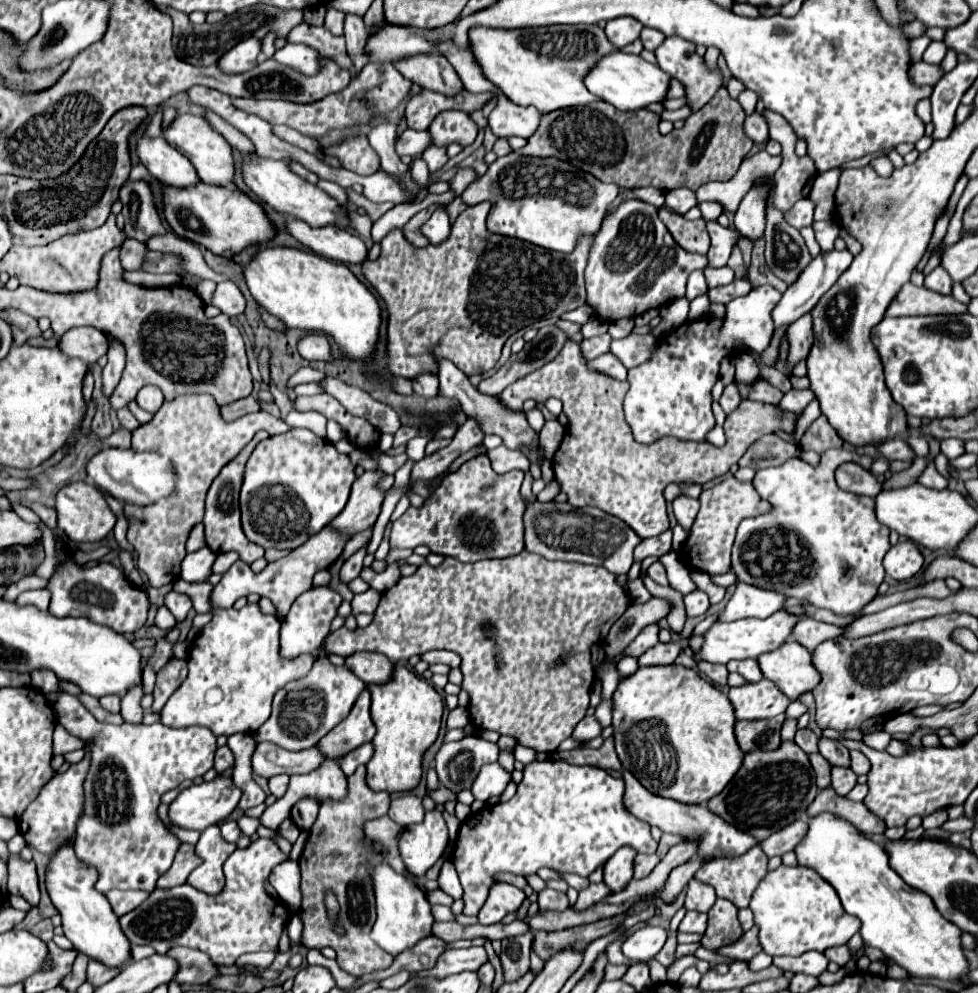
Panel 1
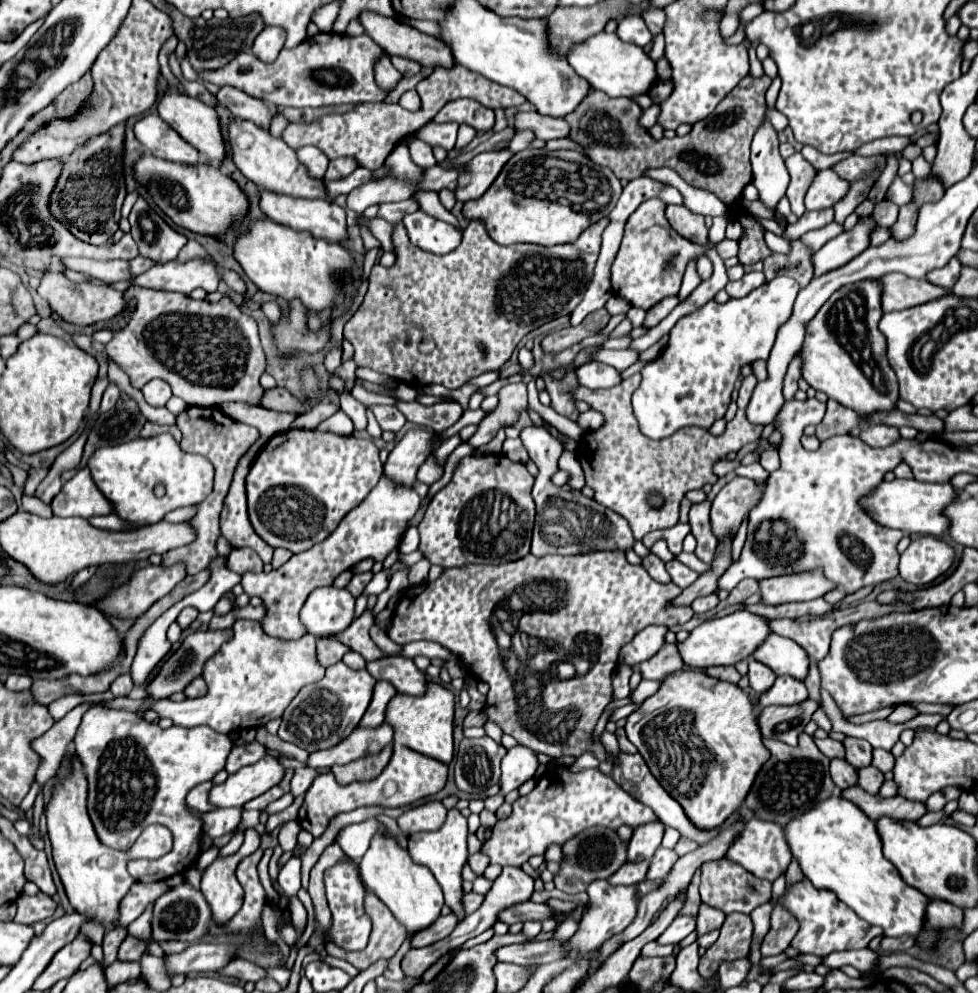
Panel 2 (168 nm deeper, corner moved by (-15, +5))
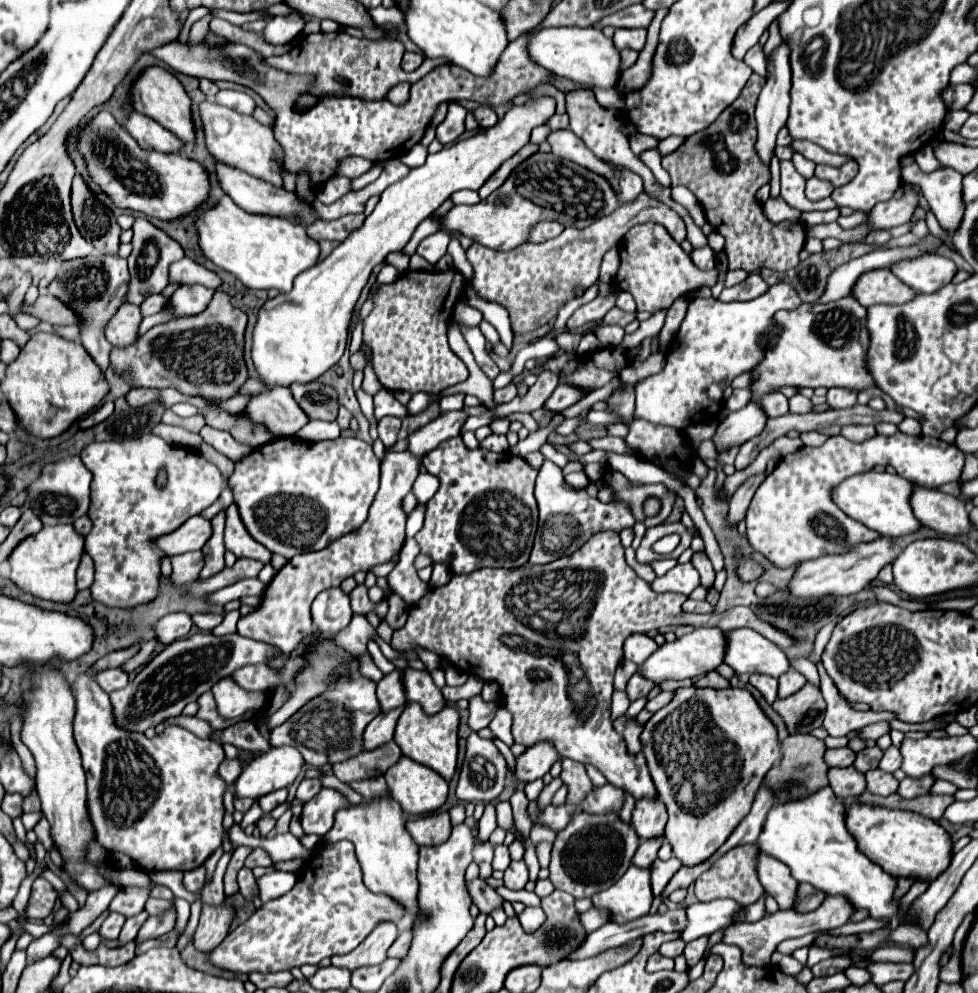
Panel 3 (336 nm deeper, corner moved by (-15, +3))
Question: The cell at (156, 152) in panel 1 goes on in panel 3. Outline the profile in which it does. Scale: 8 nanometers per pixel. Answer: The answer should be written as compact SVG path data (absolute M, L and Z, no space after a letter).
M139 112L129 114L125 130L137 140L141 148L159 150L159 152L177 152L183 146L183 142L173 132L167 132L161 124Z

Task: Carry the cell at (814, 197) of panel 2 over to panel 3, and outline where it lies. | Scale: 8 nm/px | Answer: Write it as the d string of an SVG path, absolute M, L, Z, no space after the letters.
M811 176L811 178L807 180L807 190L805 190L805 194L807 194L809 200L823 200L823 198L831 196L833 190L835 190L835 186L833 186L831 182L819 180L819 178Z

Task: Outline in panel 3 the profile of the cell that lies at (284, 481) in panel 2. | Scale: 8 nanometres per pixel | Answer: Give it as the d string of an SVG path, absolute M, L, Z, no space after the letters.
M339 436L335 440L311 444L299 438L277 438L237 460L227 484L247 532L273 554L291 560L295 554L323 550L333 540L361 528L379 488L379 464L373 448L353 436Z

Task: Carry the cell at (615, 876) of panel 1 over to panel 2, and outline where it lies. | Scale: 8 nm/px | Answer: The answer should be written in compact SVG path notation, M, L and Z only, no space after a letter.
M649 822L633 830L633 838L627 846L627 862L651 860L655 850L661 846L665 826L661 822Z

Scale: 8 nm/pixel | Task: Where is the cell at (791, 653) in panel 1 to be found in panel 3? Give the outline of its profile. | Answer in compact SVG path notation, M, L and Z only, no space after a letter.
M751 628L729 630L727 634L727 652L723 662L735 670L735 674L767 674L779 678L791 666L781 648L771 644L767 638L759 636Z

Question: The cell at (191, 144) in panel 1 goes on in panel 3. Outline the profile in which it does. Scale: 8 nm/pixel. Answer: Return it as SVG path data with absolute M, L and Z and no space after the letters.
M161 66L145 68L129 88L129 104L133 106L133 110L157 120L163 128L171 130L183 142L193 142L195 132L193 132L193 122L191 122L191 100L185 94L181 82L169 70Z

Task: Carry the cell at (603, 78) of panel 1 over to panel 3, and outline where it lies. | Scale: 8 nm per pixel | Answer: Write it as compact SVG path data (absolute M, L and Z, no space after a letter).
M541 28L529 36L527 50L531 60L535 60L541 68L581 84L613 88L621 76L619 50L613 46L611 38L603 36L599 28Z

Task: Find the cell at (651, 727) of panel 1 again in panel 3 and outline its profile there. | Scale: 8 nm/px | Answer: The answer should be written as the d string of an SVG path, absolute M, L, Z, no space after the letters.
M679 688L671 704L655 712L653 718L645 724L641 744L657 794L667 806L669 820L665 828L665 838L673 848L673 856L679 858L683 866L707 862L725 844L733 828L751 810L751 804L765 774L781 758L775 724L765 716L751 692L743 688Z

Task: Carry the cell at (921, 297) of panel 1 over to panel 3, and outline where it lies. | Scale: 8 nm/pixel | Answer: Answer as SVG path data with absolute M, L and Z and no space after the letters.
M871 270L859 276L851 296L861 304L903 304L915 296L915 290L901 284L889 270Z

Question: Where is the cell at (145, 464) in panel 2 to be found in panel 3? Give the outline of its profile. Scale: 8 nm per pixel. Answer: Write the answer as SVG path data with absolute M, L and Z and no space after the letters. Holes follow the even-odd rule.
M145 434L141 438L135 438L135 440L111 440L111 442L91 442L87 444L83 450L81 450L81 460L83 464L87 466L87 470L93 474L93 482L91 482L91 504L89 504L89 520L93 522L93 528L91 532L85 536L85 552L93 558L95 562L95 582L91 584L91 596L93 600L99 600L101 604L105 606L117 606L117 608L133 608L133 606L139 606L139 604L149 604L153 602L157 596L159 596L159 580L161 580L161 560L167 556L165 552L161 552L157 548L157 538L173 532L175 528L179 528L187 518L195 516L195 514L201 514L207 506L211 506L223 492L225 488L225 478L223 474L219 472L219 468L215 464L211 464L209 460L205 460L203 456L199 456L199 452L191 452L191 448L183 448L183 446L171 446L167 444L163 438L155 436L155 434ZM159 470L165 470L167 472L167 480L165 480L165 486L157 486L155 480L157 480L157 474Z

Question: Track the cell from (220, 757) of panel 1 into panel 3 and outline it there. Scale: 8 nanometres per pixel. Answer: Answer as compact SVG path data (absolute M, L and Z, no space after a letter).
M235 758L235 760L223 760L217 772L219 772L219 776L225 780L225 784L231 786L231 784L237 780L237 776L241 774L241 762L239 762L237 758Z

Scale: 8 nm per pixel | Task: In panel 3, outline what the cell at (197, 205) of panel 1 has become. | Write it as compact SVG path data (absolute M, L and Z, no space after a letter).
M101 110L79 130L77 150L85 158L89 176L95 180L99 190L121 210L135 210L159 220L175 220L191 214L209 196L209 178L201 164L175 152L163 154L139 148L129 132L117 124L107 110Z

